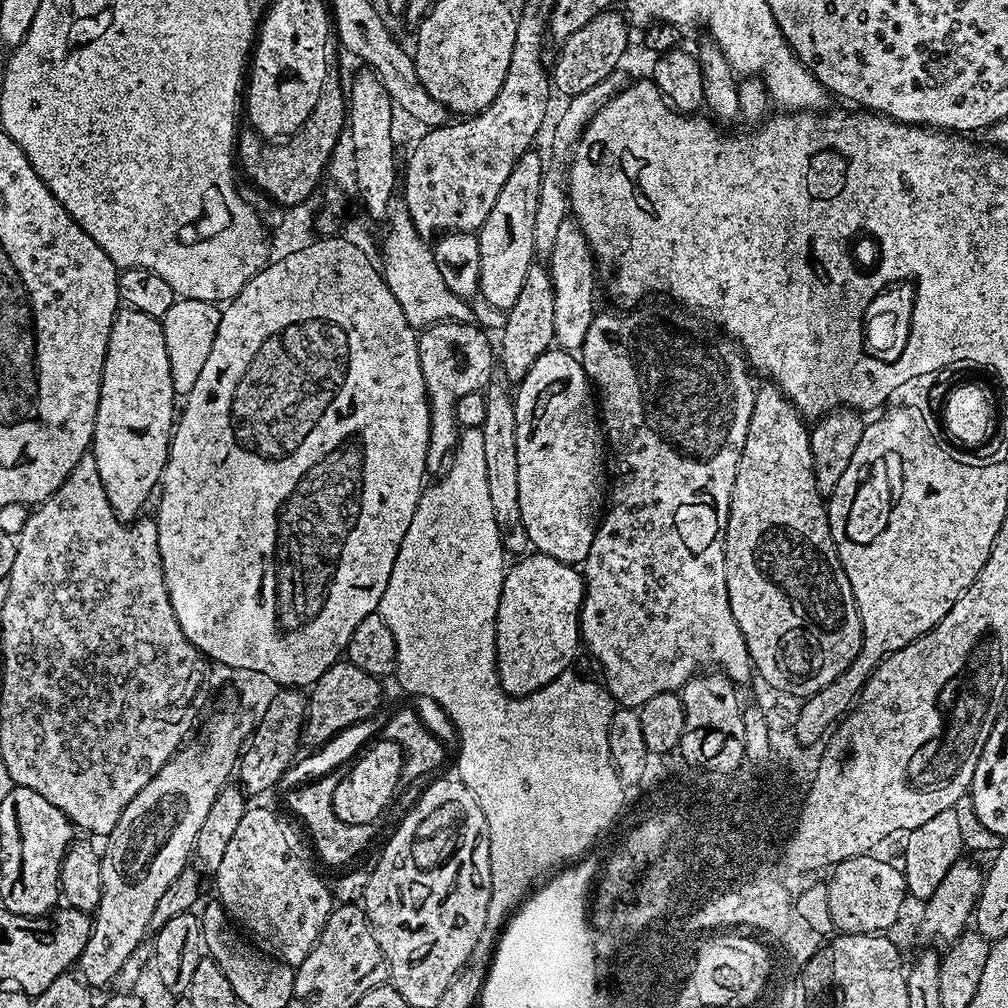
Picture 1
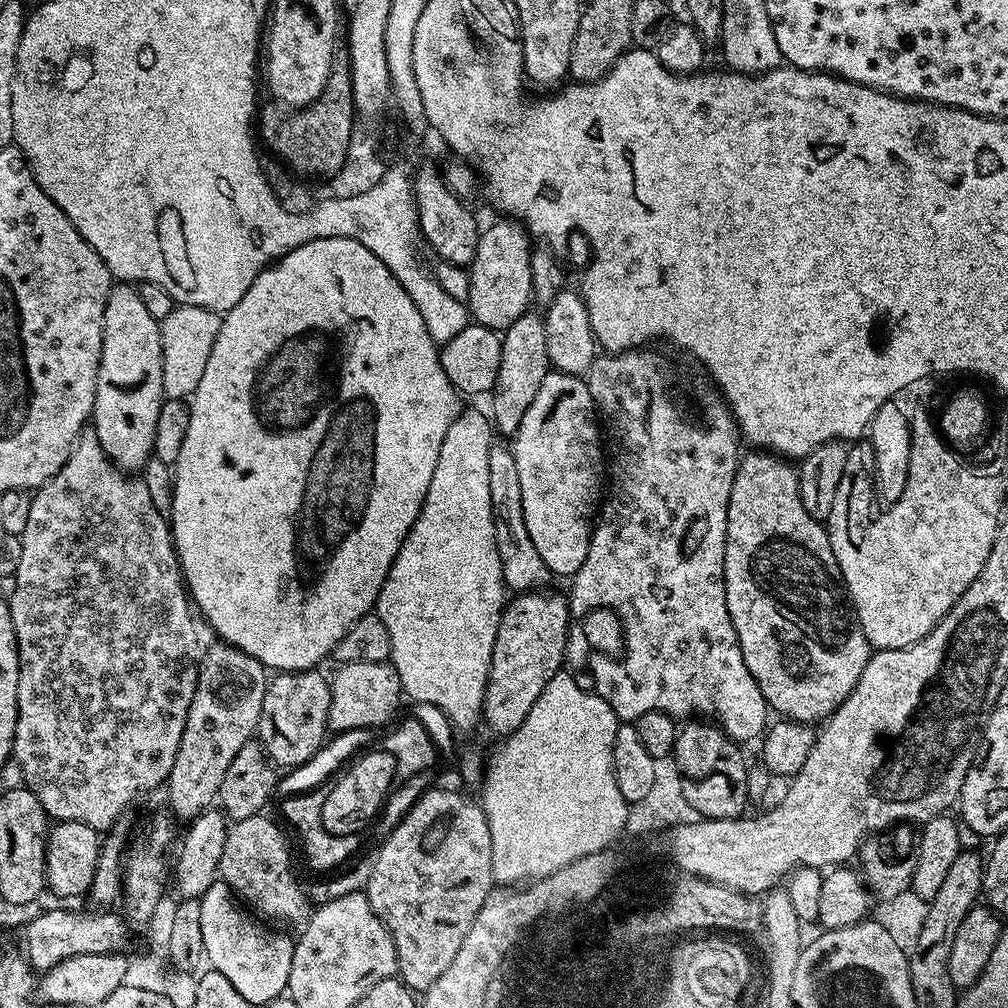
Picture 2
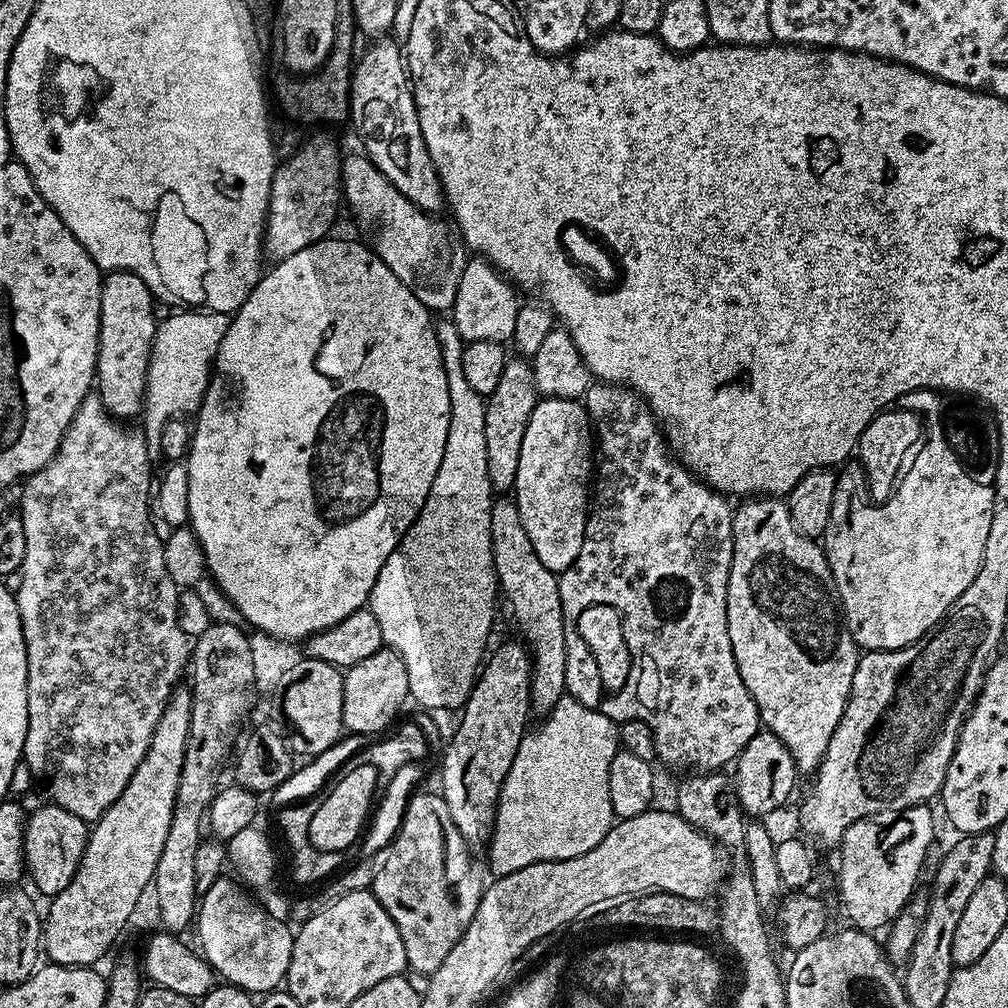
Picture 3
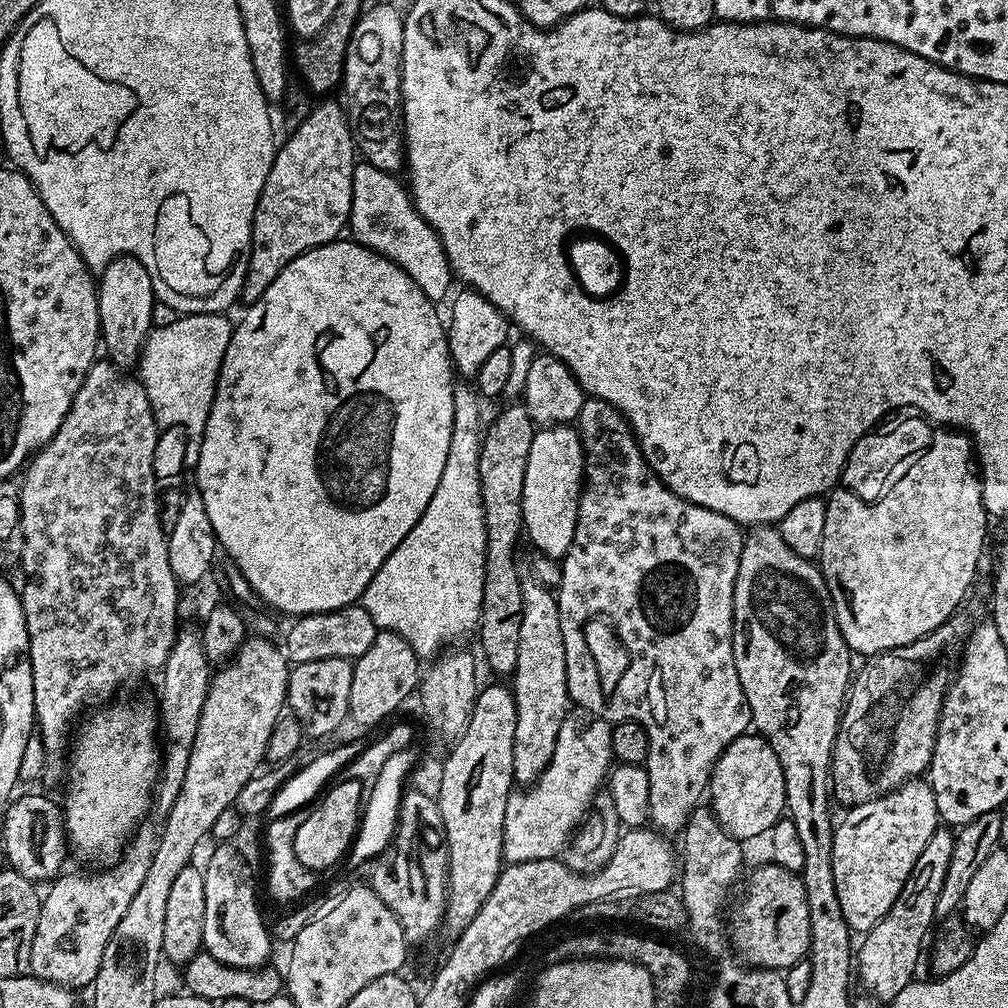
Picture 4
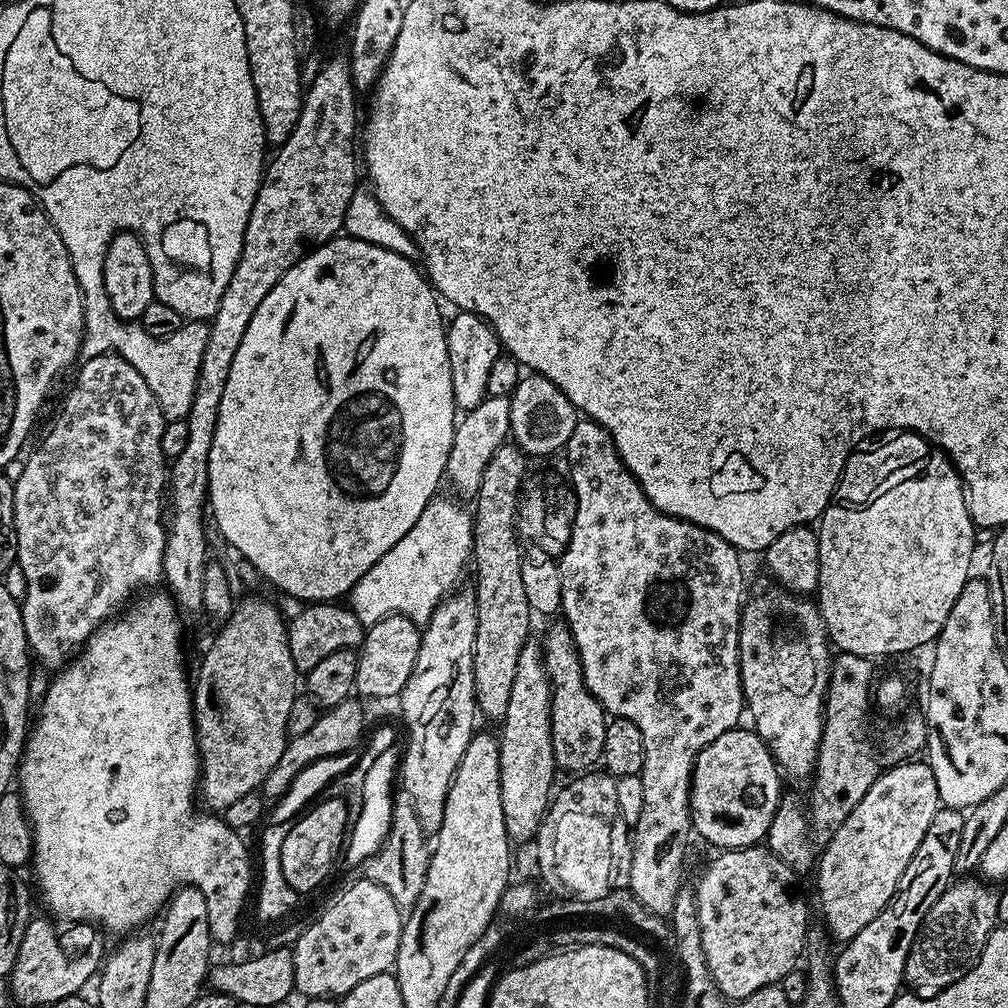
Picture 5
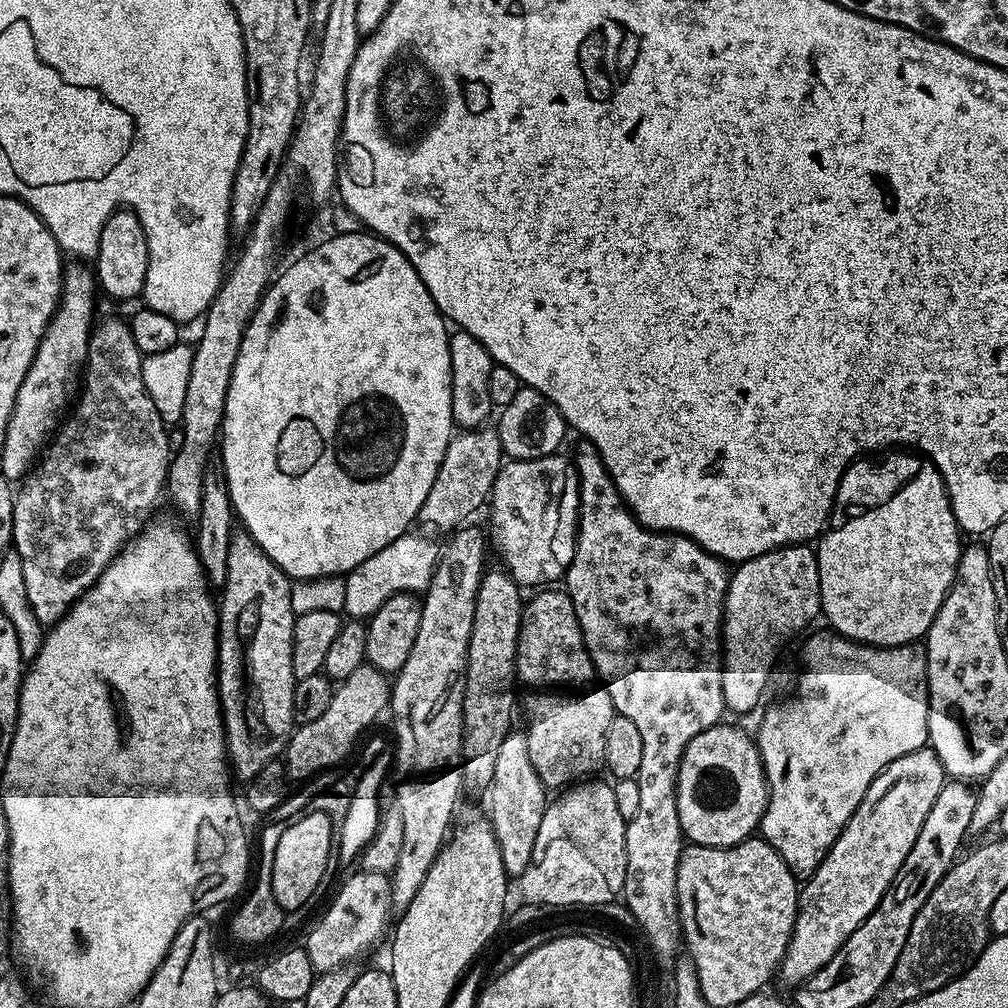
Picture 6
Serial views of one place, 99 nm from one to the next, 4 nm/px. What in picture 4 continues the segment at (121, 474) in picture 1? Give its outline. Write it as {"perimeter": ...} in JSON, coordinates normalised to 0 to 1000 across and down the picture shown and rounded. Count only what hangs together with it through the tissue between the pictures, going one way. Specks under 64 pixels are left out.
{"perimeter":[[[118,254],[103,265],[97,274],[97,312],[99,335],[106,356],[120,367],[136,360],[143,337],[151,328],[151,305],[157,301],[145,264],[132,254]]]}

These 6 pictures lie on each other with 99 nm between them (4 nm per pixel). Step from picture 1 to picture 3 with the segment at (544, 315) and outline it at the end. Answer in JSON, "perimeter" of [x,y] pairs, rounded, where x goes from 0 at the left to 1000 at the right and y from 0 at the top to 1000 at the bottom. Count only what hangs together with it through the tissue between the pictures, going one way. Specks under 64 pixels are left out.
{"perimeter":[[[520,355],[505,356],[498,367],[498,376],[484,394],[482,407],[482,458],[484,473],[493,489],[509,483],[514,470],[514,450],[518,450],[518,434],[522,432],[522,419],[526,419],[526,411],[530,411],[530,403],[534,396],[527,360]]]}

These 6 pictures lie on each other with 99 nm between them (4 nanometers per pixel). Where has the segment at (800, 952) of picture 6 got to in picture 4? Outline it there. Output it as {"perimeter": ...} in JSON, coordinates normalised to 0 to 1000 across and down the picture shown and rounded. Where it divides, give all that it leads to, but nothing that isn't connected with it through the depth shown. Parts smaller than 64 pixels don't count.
{"perimeter":[[[910,772],[901,774],[894,782],[888,782],[887,785],[879,787],[877,790],[867,792],[863,796],[855,796],[854,798],[844,799],[840,803],[841,806],[837,811],[832,811],[831,816],[827,821],[827,879],[831,883],[831,895],[835,899],[835,907],[839,907],[841,912],[841,920],[846,926],[858,927],[875,912],[883,901],[887,898],[888,893],[892,890],[900,872],[903,871],[904,865],[907,863],[911,849],[915,847],[919,837],[923,834],[925,828],[928,827],[931,820],[931,811],[929,809],[929,797],[927,796],[927,788],[925,787],[925,779],[920,773]]]}

